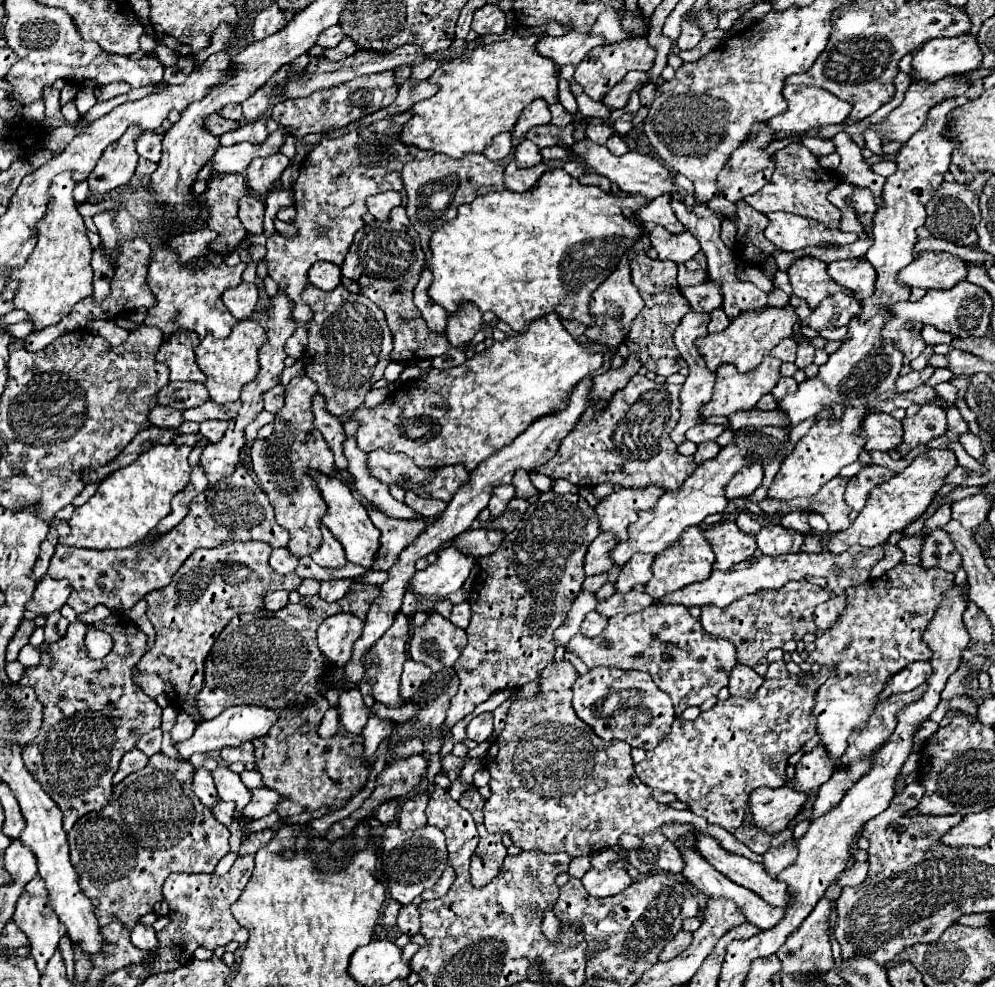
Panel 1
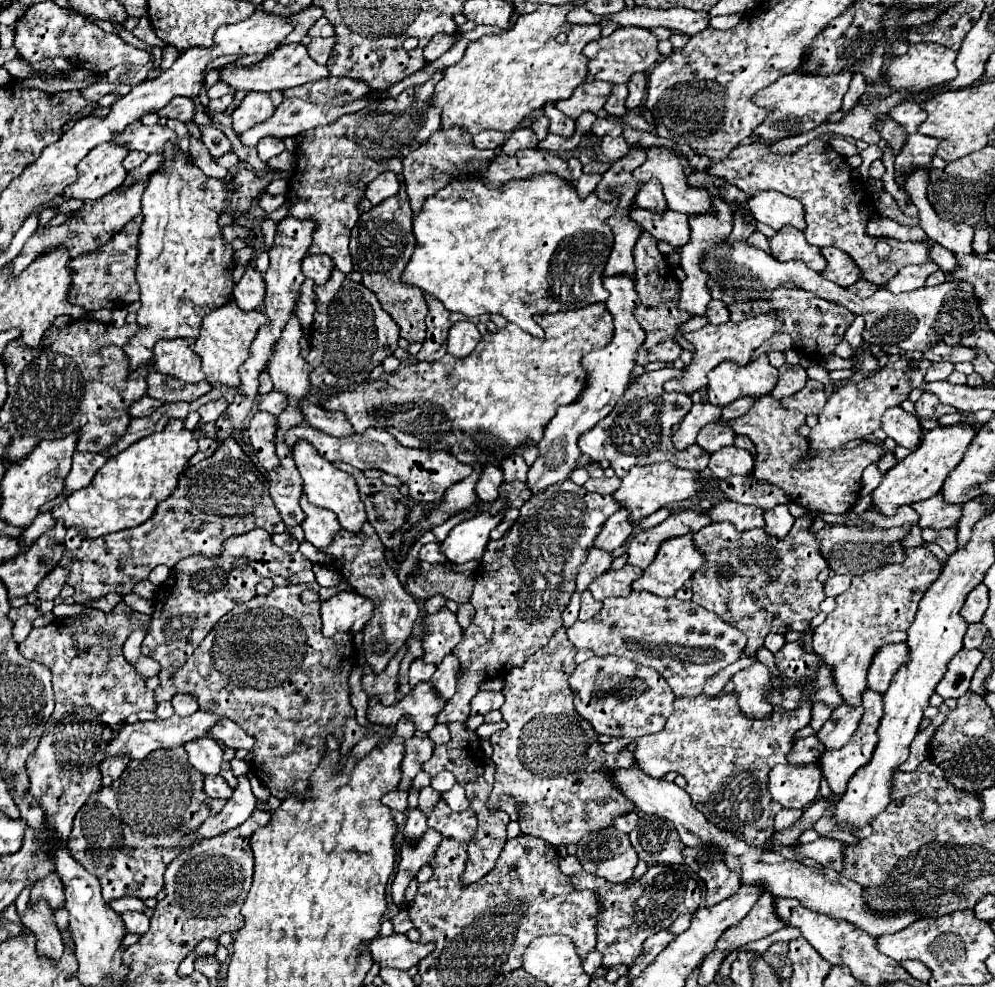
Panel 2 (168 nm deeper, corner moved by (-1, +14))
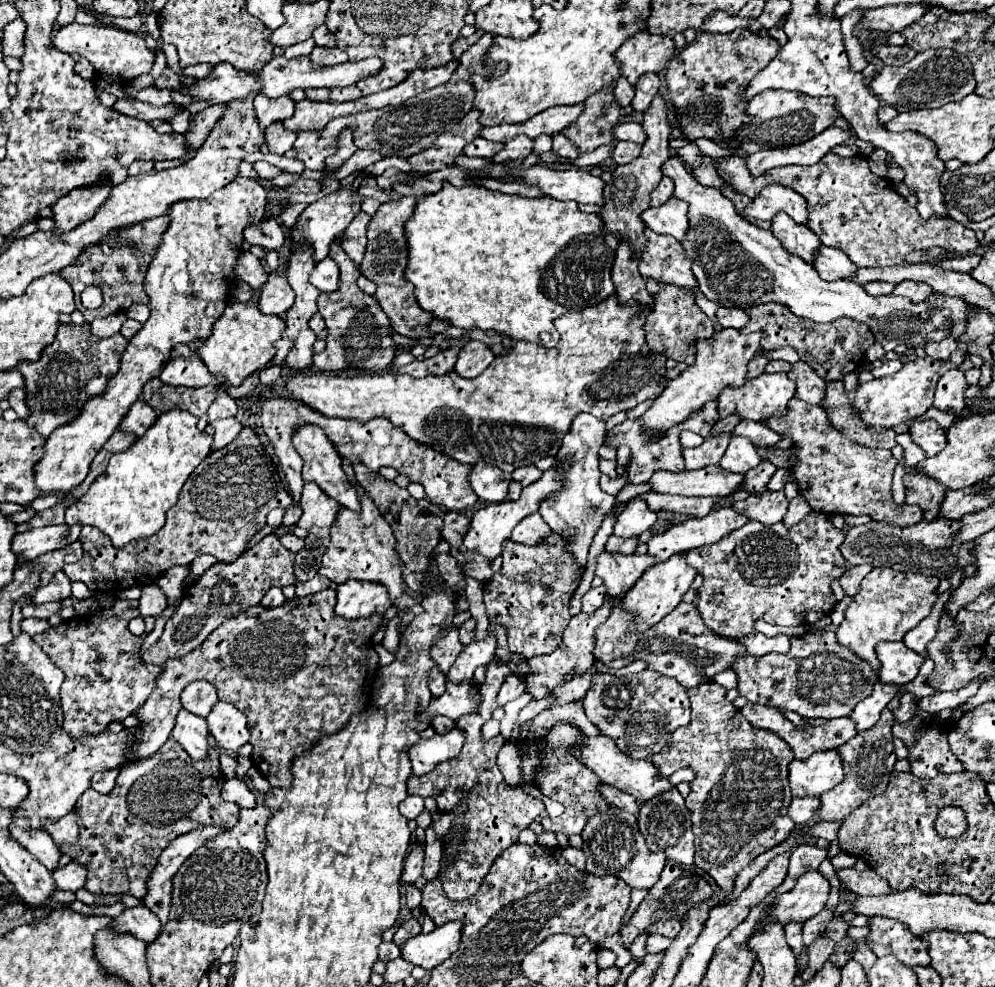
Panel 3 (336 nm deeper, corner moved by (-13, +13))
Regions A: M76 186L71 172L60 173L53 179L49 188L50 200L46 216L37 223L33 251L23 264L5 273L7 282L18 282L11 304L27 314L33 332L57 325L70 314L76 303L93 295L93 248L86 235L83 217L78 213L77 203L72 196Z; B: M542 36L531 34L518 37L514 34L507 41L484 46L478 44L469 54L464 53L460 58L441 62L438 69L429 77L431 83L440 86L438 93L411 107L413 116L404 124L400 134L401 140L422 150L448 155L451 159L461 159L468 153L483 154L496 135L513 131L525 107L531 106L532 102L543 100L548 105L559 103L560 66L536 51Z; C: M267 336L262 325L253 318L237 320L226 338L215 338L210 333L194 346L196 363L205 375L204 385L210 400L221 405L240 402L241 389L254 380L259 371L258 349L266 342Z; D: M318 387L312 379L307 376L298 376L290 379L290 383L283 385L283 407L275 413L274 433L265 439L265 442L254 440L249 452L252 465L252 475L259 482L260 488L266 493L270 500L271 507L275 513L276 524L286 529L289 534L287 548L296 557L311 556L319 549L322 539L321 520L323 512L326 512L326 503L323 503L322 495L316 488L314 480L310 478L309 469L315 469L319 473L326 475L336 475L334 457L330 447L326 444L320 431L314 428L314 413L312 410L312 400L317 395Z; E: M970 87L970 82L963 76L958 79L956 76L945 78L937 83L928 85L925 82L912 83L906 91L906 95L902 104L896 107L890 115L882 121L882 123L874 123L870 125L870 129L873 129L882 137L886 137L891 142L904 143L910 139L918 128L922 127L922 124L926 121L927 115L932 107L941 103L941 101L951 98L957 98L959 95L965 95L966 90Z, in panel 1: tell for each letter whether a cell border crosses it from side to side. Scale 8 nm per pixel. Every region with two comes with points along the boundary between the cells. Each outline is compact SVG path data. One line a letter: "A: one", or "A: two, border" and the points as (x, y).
A: one
B: one
C: one
D: one
E: one

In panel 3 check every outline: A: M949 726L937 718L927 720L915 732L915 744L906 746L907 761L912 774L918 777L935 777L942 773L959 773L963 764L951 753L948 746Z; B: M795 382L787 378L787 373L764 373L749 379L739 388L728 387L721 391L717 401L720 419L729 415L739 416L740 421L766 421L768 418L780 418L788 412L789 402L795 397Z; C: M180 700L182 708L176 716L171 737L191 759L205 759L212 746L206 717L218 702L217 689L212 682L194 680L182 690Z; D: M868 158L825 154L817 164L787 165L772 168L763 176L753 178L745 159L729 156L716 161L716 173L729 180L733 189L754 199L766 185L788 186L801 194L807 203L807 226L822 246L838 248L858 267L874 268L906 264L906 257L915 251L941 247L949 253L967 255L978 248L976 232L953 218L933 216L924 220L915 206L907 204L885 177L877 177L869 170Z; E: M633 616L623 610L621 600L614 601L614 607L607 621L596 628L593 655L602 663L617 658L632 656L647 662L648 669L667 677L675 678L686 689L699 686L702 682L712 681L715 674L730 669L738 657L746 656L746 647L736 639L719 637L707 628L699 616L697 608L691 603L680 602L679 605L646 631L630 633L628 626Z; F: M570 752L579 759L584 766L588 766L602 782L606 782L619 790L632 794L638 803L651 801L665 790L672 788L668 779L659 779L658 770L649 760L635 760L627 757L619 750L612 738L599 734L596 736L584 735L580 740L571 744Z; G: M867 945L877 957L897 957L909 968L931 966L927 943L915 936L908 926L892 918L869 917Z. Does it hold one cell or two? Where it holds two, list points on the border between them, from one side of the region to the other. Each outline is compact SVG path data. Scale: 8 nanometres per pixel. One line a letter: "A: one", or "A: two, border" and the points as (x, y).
A: one
B: one
C: two, border (182, 707), (194, 713), (205, 719)
D: one
E: one
F: one
G: one

